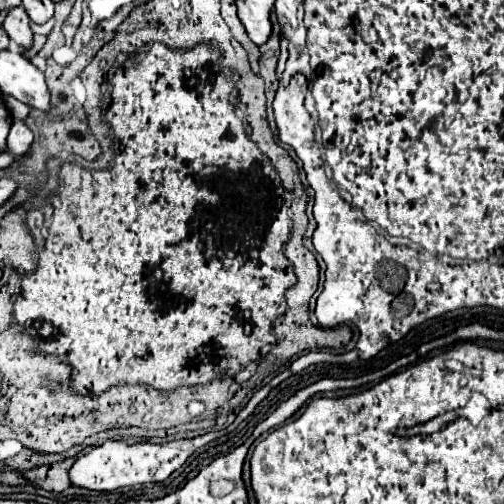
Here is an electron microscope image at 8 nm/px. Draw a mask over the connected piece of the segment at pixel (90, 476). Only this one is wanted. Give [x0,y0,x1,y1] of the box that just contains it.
[69,396,253,491]

